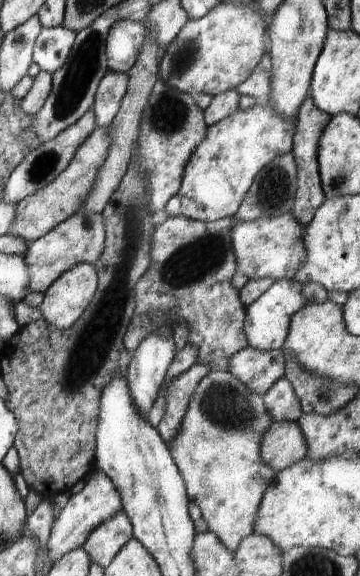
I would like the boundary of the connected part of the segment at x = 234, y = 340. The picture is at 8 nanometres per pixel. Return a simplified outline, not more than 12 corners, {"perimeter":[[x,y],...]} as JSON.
{"perimeter":[[161,216],[135,315],[188,327],[195,363],[249,346],[233,218]]}

